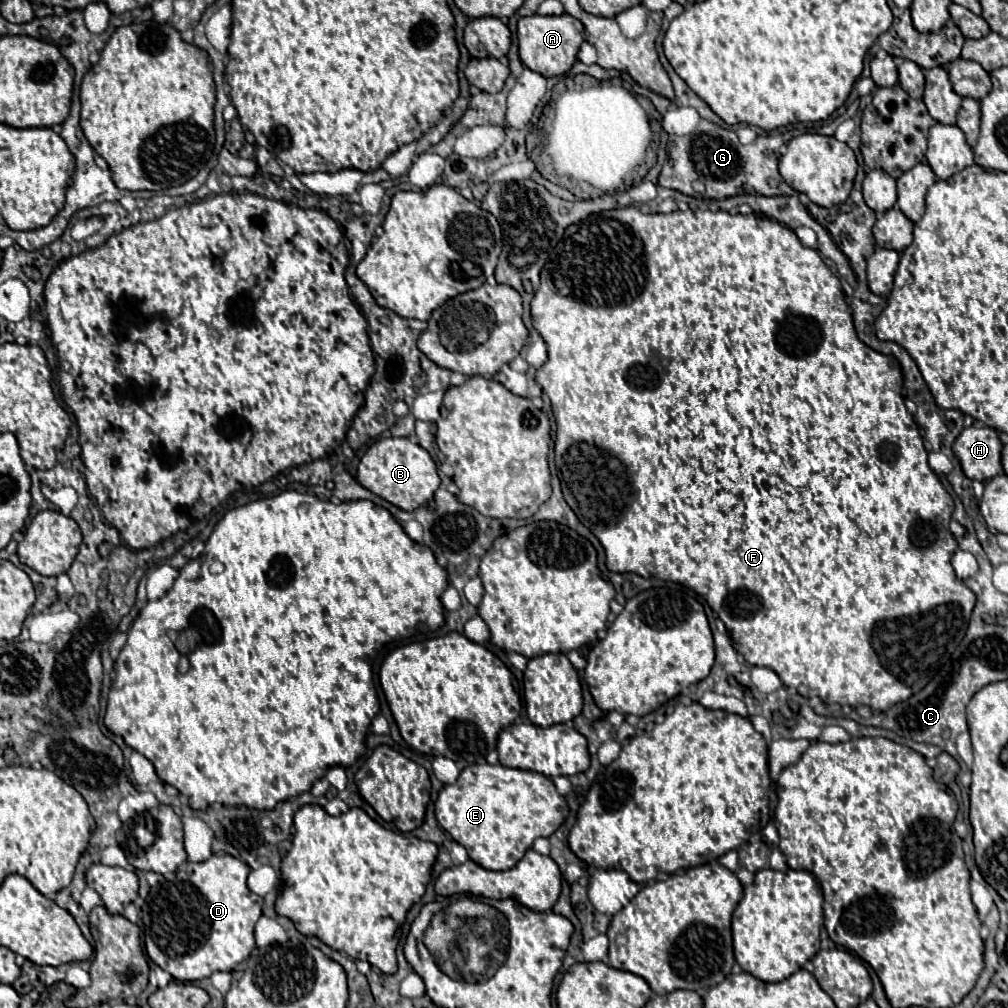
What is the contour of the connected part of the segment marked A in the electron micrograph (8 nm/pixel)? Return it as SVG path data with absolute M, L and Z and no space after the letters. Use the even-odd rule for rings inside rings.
M568 13L558 17L530 15L518 21L518 41L520 41L520 59L528 69L544 77L556 77L568 73L570 67L574 65L578 49L584 41L584 25Z

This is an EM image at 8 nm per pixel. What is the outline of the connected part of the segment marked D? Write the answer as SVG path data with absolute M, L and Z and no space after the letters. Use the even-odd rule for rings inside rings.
M212 855L206 861L186 861L172 875L164 877L150 893L142 907L144 945L148 957L168 971L178 981L198 981L210 977L214 971L232 971L238 963L248 959L254 943L254 925L262 915L262 897L246 887L250 867L232 855Z

